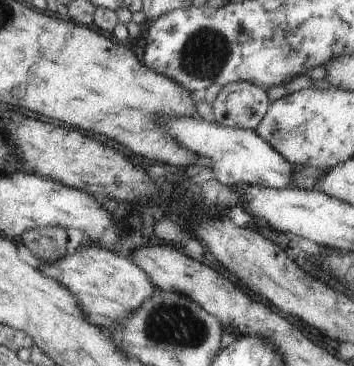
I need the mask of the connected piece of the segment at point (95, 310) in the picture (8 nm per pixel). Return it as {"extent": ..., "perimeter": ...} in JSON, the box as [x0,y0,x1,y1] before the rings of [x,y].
{"extent":[39,243,157,330],"perimeter":[[[95,243],[79,247],[76,253],[67,253],[54,263],[41,261],[39,269],[46,277],[60,282],[78,300],[91,324],[107,330],[113,324],[119,324],[124,316],[137,312],[157,289],[147,273],[130,258],[125,259],[115,255],[110,249],[96,247]]]}

